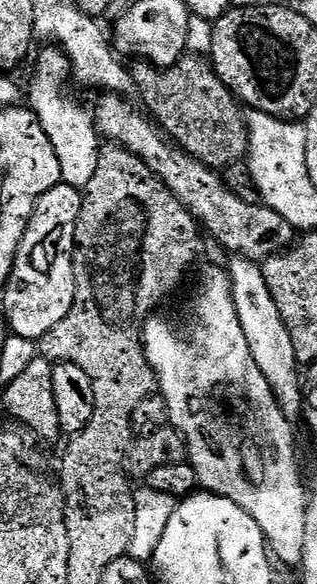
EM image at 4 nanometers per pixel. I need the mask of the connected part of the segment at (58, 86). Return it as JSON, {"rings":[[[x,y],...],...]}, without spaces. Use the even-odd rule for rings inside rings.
{"rings":[[[51,47],[53,48],[45,48],[40,52],[35,62],[32,82],[27,90],[25,88],[25,96],[29,98],[28,107],[37,115],[42,131],[49,137],[49,142],[57,153],[58,163],[61,164],[62,183],[83,190],[97,170],[101,135],[95,124],[94,113],[75,99],[65,96],[65,84],[73,76],[72,62],[60,47]]]}

